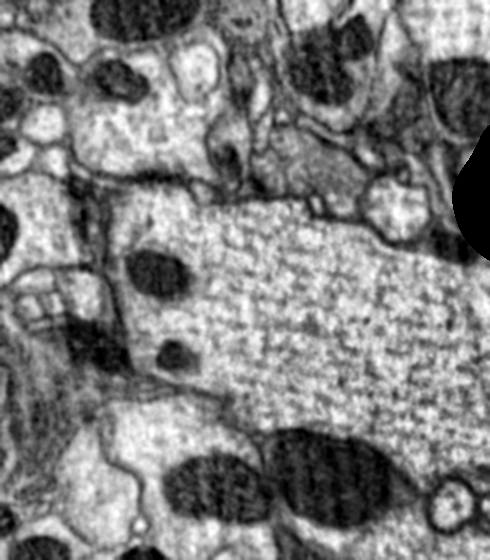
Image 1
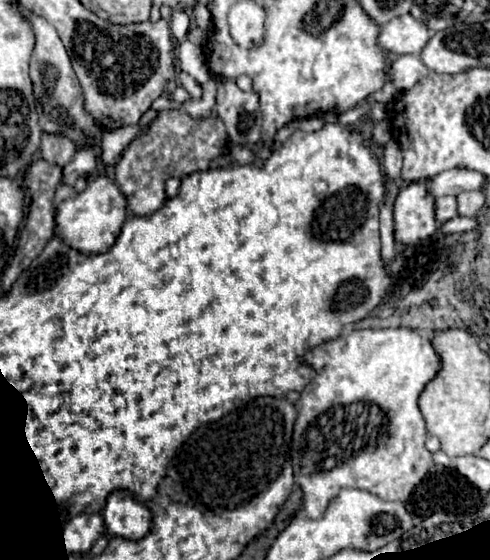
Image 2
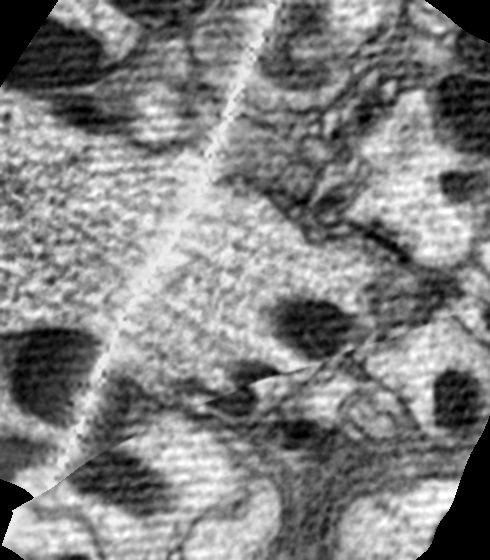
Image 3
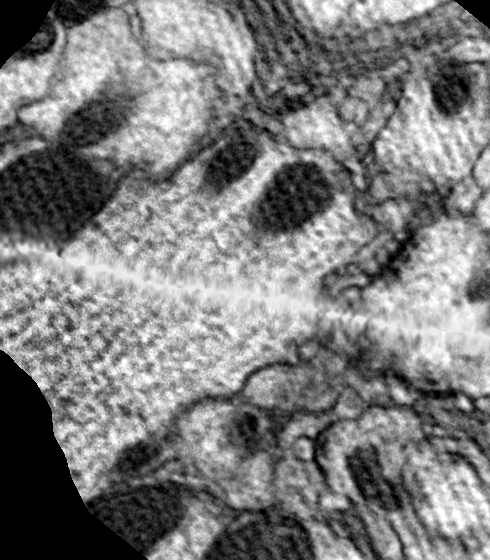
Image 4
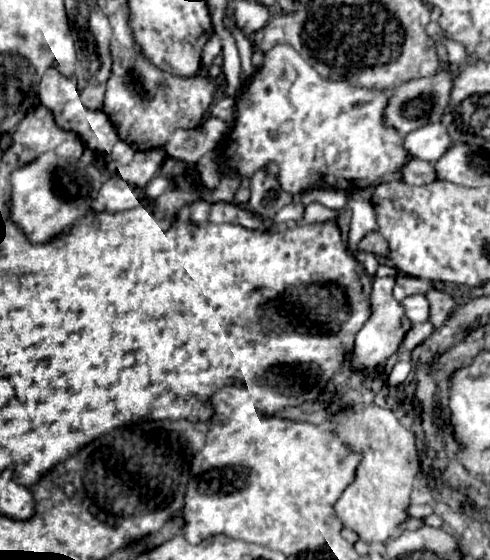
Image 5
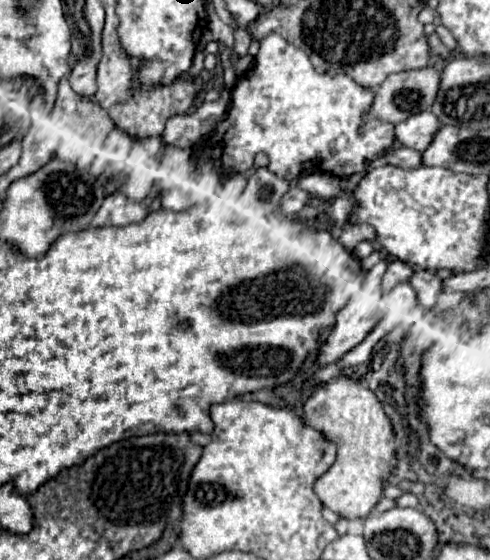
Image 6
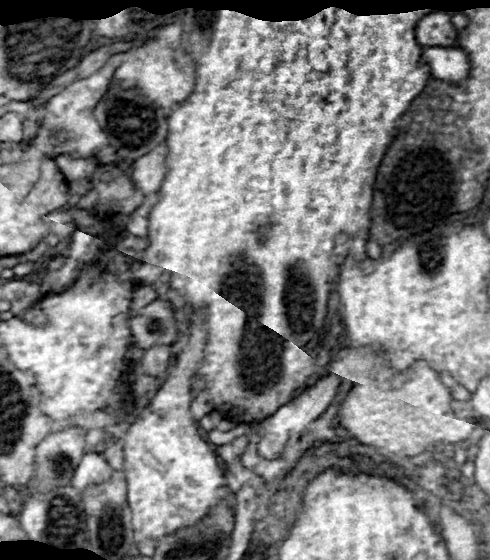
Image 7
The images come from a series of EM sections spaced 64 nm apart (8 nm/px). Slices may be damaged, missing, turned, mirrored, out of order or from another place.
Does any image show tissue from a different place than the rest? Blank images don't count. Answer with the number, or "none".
none

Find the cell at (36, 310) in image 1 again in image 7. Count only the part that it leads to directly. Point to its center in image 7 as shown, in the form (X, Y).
(237, 475)

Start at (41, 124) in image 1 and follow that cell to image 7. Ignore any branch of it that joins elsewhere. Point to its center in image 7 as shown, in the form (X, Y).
(94, 469)

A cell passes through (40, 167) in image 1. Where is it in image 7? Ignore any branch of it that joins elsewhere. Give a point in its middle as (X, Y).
(112, 450)

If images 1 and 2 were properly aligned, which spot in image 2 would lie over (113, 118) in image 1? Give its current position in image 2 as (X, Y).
(343, 46)

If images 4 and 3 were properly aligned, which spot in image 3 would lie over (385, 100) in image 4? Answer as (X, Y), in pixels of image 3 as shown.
(389, 406)

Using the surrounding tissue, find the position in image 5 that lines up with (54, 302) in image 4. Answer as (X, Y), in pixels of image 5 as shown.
(58, 410)

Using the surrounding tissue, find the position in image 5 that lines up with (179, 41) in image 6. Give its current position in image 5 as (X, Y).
(183, 52)

